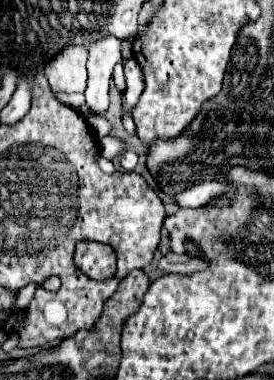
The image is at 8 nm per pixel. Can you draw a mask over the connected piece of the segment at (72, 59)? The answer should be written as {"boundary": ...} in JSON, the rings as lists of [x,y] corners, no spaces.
{"boundary":[[[70,45],[58,53],[46,67],[46,77],[54,93],[84,93],[86,91],[86,61],[88,49],[84,45]]]}

